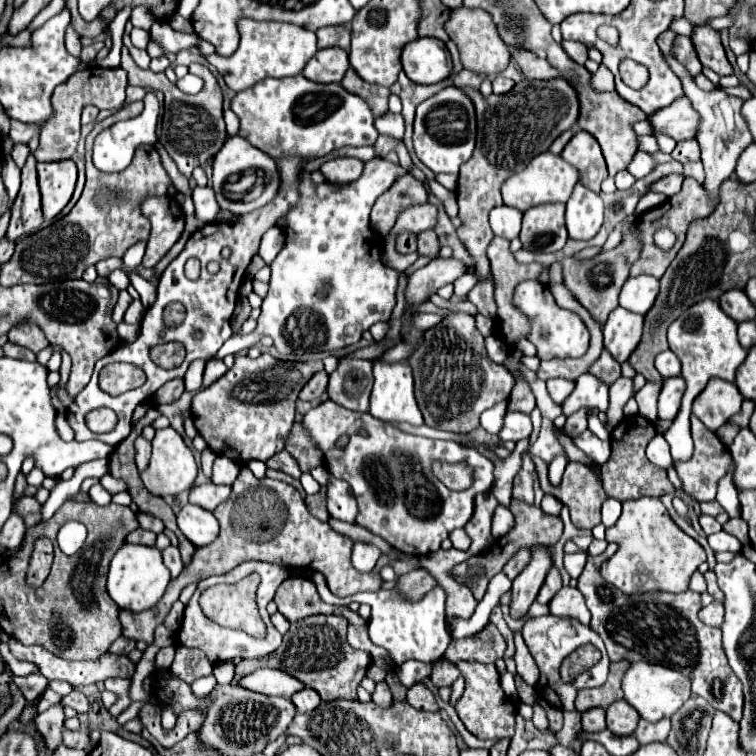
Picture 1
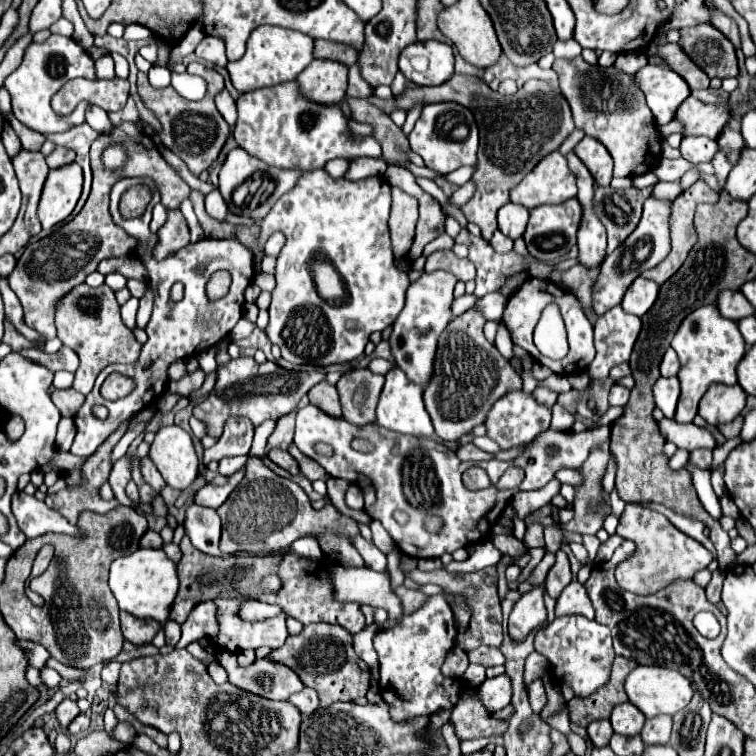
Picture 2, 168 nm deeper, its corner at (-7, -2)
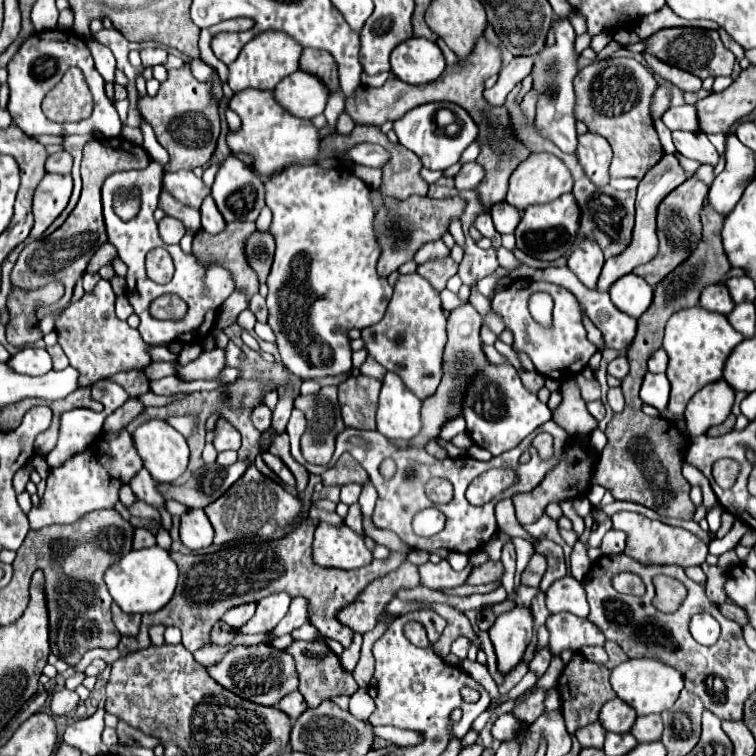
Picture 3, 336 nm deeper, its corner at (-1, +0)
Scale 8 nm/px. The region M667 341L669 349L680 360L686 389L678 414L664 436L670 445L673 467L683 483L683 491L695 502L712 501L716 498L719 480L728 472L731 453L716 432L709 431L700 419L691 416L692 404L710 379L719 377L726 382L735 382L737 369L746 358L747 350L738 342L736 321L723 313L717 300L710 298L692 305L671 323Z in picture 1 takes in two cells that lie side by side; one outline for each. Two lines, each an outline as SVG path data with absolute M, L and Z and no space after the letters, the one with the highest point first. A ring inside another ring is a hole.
M710 298L692 305L671 323L667 330L667 341L669 349L680 360L681 377L686 382L678 414L664 435L670 445L673 464L676 464L689 461L694 452L691 437L691 410L694 399L714 377L719 377L726 382L735 382L737 369L746 358L747 350L738 342L736 321L723 313L717 300Z
M691 416L691 437L694 444L692 458L689 461L676 463L673 467L683 483L683 491L691 500L698 503L715 500L719 480L728 472L731 464L731 453L716 432L709 431L696 416Z

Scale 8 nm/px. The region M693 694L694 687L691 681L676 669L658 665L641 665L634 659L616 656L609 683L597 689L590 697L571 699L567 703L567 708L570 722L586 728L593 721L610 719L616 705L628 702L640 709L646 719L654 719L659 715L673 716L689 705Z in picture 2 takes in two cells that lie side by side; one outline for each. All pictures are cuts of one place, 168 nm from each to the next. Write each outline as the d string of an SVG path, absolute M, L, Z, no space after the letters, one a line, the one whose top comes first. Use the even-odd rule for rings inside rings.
M616 656L609 683L597 689L590 697L573 698L568 701L570 722L586 728L593 721L610 719L616 705L628 703L624 683L637 665L634 659Z
M638 664L625 680L624 688L628 695L628 702L640 709L646 719L654 719L659 715L675 715L689 705L694 694L691 681L680 671L658 665Z

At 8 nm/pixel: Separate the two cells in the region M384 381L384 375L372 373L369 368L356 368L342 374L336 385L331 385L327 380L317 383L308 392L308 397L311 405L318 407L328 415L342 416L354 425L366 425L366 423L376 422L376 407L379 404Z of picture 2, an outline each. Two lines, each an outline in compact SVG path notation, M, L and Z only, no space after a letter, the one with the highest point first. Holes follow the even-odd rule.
M369 368L342 374L336 384L342 417L359 426L376 422L376 407L384 381L384 375L372 373Z
M327 380L317 383L308 392L310 404L318 407L328 415L342 416L340 399L336 385L331 385Z

